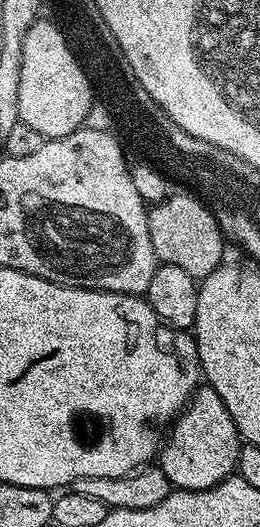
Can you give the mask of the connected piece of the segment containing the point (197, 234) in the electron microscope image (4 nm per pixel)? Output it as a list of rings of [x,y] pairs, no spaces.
[[[173,192],[164,201],[153,204],[148,210],[150,243],[154,243],[157,262],[182,267],[186,275],[197,279],[209,277],[225,260],[226,240],[216,222],[216,214],[207,209],[191,192]]]

